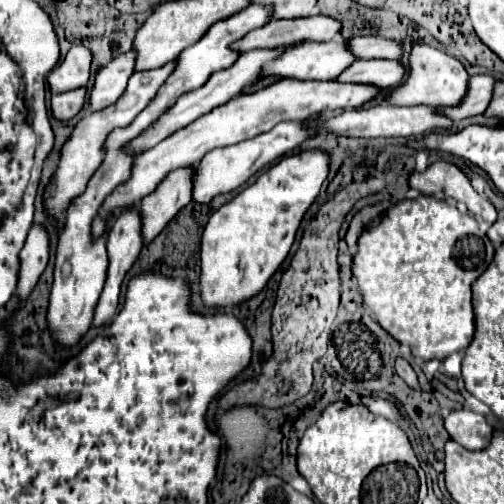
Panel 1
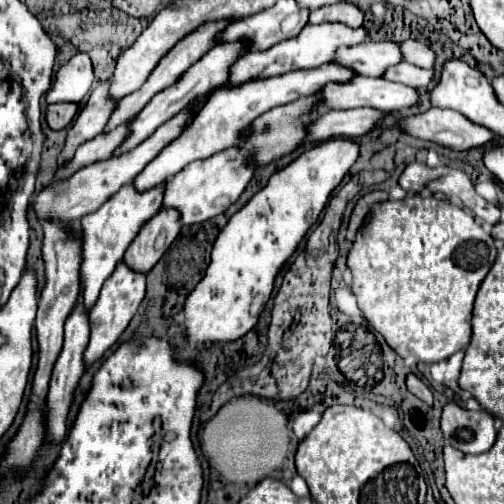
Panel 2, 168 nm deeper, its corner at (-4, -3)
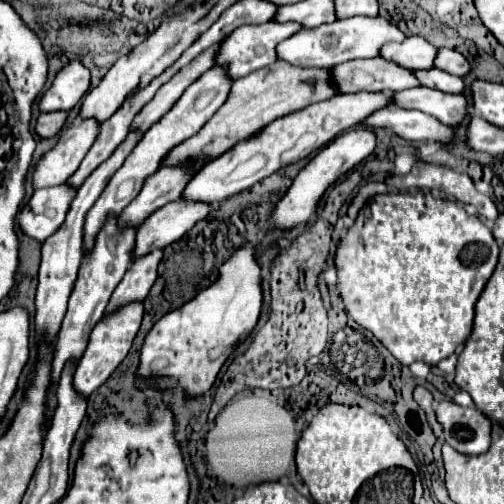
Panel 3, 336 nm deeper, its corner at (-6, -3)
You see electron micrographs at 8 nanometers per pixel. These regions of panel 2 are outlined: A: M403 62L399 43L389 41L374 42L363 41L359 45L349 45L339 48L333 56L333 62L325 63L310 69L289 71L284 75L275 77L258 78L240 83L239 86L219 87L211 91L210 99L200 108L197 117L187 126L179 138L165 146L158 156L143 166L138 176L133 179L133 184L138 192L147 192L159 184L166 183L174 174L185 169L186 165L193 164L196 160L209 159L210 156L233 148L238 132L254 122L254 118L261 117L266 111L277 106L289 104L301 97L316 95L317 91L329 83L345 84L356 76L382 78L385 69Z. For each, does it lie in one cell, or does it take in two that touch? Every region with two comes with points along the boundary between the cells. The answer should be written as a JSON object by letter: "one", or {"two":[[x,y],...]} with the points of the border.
{"A":{"two":[[333,62],[346,65],[356,75]]}}

